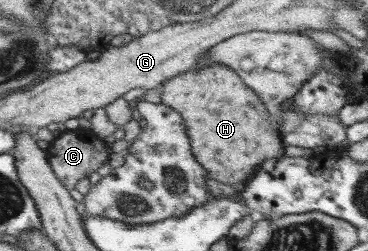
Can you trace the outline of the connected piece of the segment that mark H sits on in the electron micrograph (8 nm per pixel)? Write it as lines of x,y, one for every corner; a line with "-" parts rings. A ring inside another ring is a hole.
213,63
203,70
196,69
166,81
163,87
163,103
185,115
195,145
195,155
210,171
212,179
241,188
258,172
264,161
284,156
285,144
275,116
267,111
263,105
263,98
230,66

